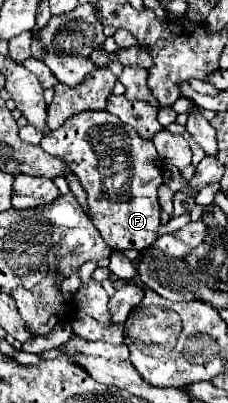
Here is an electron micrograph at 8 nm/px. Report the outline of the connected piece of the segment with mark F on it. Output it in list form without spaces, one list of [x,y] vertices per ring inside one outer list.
[[[88,110],[70,116],[60,128],[48,132],[42,150],[64,160],[80,180],[88,196],[88,216],[110,248],[144,250],[158,238],[160,204],[156,190],[162,184],[162,162],[148,140],[140,140],[132,128],[120,124],[106,110]]]

